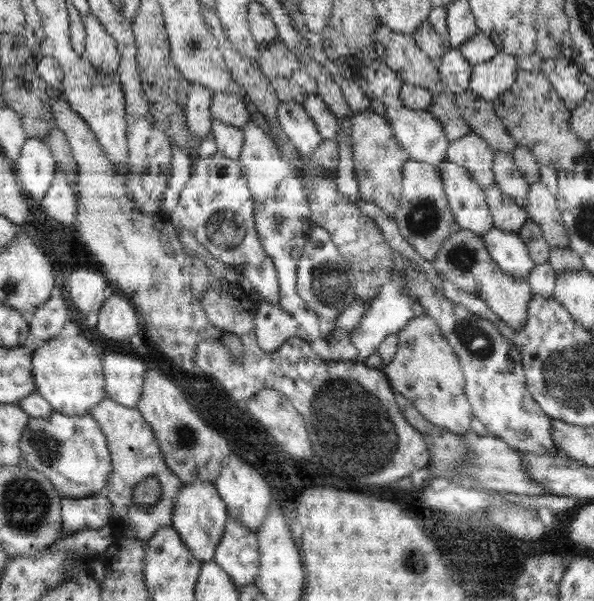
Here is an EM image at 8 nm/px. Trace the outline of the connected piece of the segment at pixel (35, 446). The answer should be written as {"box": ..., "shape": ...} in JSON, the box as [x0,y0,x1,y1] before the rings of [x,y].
{"box":[19,411,112,499],"shape":[[[53,411],[47,418],[30,418],[21,433],[19,450],[22,458],[19,466],[41,472],[62,497],[80,499],[99,495],[104,492],[108,479],[112,476],[112,460],[105,435],[91,415],[67,416],[65,413]]]}

